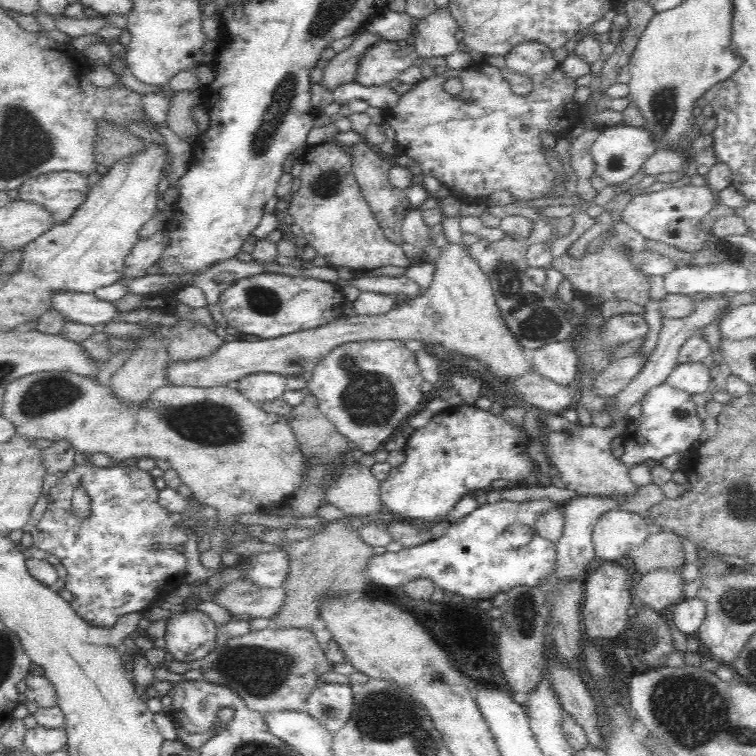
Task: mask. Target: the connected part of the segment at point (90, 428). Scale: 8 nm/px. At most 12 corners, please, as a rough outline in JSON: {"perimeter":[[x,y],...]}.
{"perimeter":[[72,372],[9,382],[26,438],[168,461],[221,525],[289,502],[309,460],[286,417],[227,386],[144,407]]}

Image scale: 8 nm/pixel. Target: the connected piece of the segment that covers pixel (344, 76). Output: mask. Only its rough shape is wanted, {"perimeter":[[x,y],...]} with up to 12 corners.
{"perimeter":[[367,30],[323,68],[320,86],[354,81],[359,56],[382,39]]}

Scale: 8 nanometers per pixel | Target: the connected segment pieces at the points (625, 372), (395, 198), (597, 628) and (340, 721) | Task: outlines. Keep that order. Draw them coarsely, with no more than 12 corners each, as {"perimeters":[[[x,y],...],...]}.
{"perimeters":[[[636,353],[615,360],[594,380],[596,394],[618,400],[647,366]],[[364,140],[350,145],[353,175],[376,222],[399,246],[411,206],[388,180],[393,162]],[[606,561],[584,580],[585,634],[616,638],[629,624],[637,577]],[[322,683],[305,710],[335,733],[350,718],[350,684]]]}

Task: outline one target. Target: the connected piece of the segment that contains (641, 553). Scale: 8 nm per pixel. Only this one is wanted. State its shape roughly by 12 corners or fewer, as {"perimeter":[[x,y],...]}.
{"perimeter":[[650,531],[631,557],[637,577],[685,564],[681,537]]}

